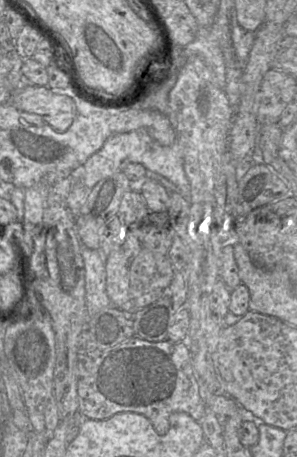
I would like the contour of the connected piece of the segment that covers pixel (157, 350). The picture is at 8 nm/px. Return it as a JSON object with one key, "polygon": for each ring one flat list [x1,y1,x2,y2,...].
{"polygon":[[85,328,78,342,77,387,79,412,85,417,106,420,121,412,135,412,146,416,159,434,168,431,169,417,174,412,184,412,195,421,201,421,209,411,201,396,187,339,186,342,154,342,136,336,114,348,105,348,91,330]]}

